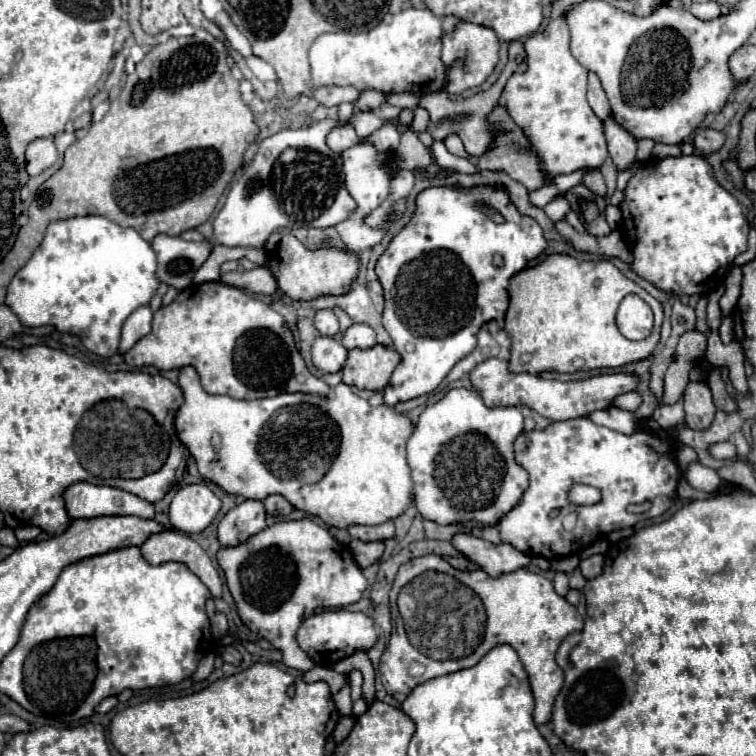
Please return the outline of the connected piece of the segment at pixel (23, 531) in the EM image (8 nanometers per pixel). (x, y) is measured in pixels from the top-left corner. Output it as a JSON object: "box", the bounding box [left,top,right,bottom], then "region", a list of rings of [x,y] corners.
{"box":[16,526,42,544],"region":[[[24,526],[24,528],[16,528],[16,538],[24,544],[24,542],[32,542],[38,538],[38,534],[42,532],[38,526]]]}

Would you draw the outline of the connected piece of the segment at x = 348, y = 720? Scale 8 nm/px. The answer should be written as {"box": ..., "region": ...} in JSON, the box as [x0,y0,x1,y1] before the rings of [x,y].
{"box":[332,716,354,744],"region":[[[340,716],[338,724],[336,724],[334,732],[332,732],[332,736],[334,736],[336,744],[340,744],[340,742],[342,742],[342,740],[344,740],[344,738],[350,734],[352,726],[354,726],[354,718],[352,718],[352,716]]]}

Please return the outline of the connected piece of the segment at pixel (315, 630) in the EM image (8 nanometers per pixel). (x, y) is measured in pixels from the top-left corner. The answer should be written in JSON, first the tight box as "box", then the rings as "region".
{"box":[298,610,378,664],"region":[[[328,610],[312,614],[298,628],[298,644],[300,648],[318,664],[334,664],[358,650],[370,650],[378,640],[374,620],[364,612],[348,612],[348,610]]]}

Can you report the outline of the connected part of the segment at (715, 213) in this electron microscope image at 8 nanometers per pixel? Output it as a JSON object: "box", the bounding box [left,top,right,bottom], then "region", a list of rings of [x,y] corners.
{"box":[618,154,750,296],"region":[[[698,154],[662,158],[642,164],[624,190],[620,210],[622,222],[618,230],[630,244],[634,256],[630,264],[632,270],[668,294],[708,296],[710,290],[716,290],[724,282],[734,258],[746,250],[750,224],[742,214],[742,206],[716,182],[712,166]]]}

